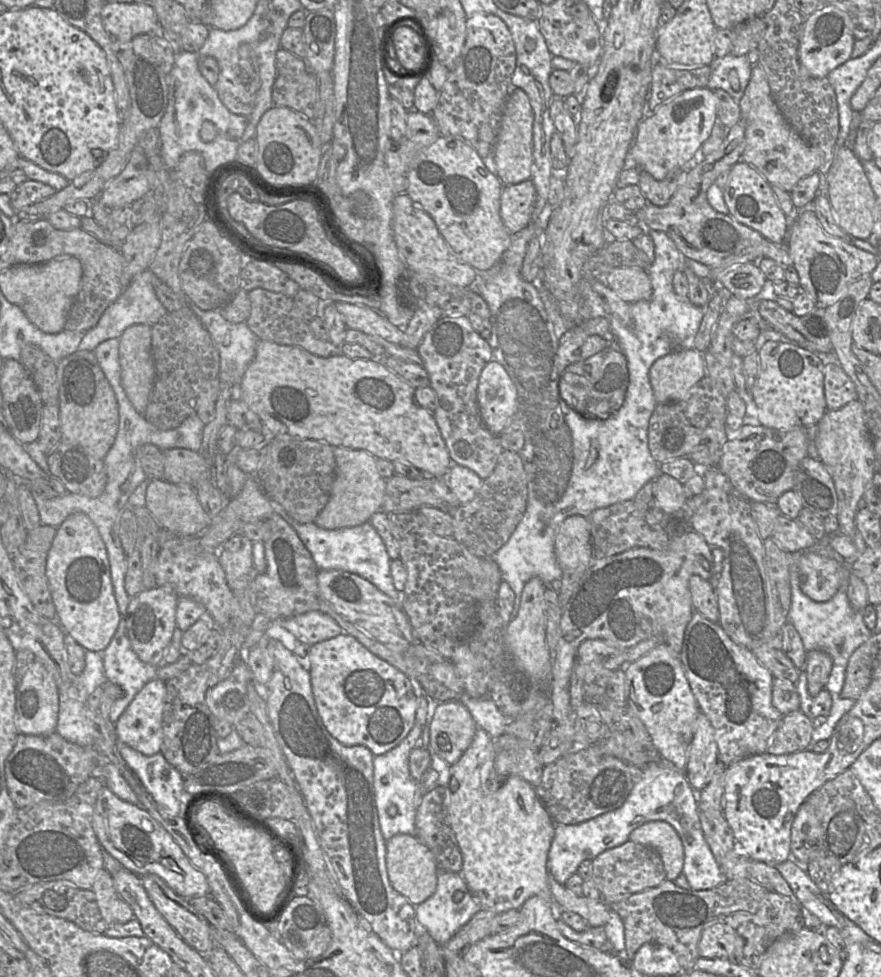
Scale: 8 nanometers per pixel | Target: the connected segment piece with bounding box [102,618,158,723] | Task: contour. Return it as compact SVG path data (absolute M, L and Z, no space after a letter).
M123 618L102 658L106 678L123 692L110 709L109 718L115 723L143 686L156 679L158 668L143 662L134 652Z

